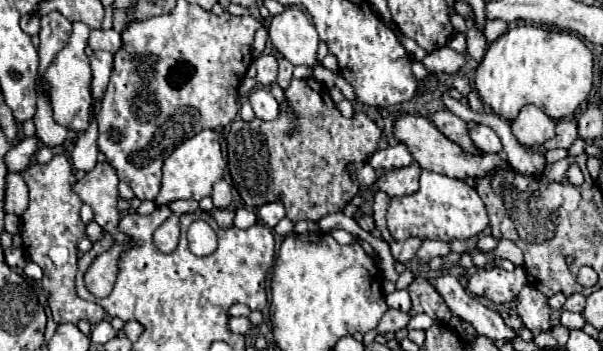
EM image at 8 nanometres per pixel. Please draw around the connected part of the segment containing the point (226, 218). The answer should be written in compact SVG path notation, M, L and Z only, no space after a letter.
M213 209L211 215L221 229L227 229L233 225L233 211L229 211L229 209Z

